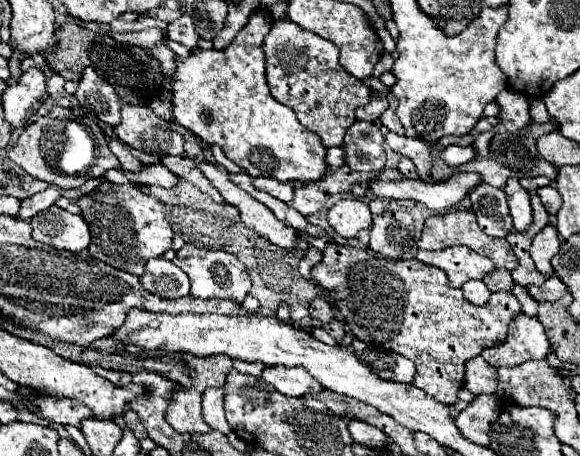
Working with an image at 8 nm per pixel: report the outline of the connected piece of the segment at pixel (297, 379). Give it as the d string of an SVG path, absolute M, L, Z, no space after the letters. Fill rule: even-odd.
M273 365L267 367L263 373L265 383L273 385L279 393L287 397L303 397L303 395L317 395L323 391L323 385L309 375L307 369L301 367L285 367Z

